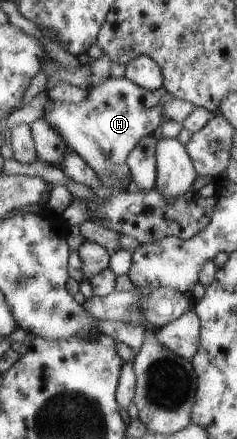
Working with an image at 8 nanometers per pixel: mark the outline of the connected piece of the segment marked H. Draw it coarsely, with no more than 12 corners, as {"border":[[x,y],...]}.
{"border":[[108,77],[40,119],[115,192],[171,96]]}

